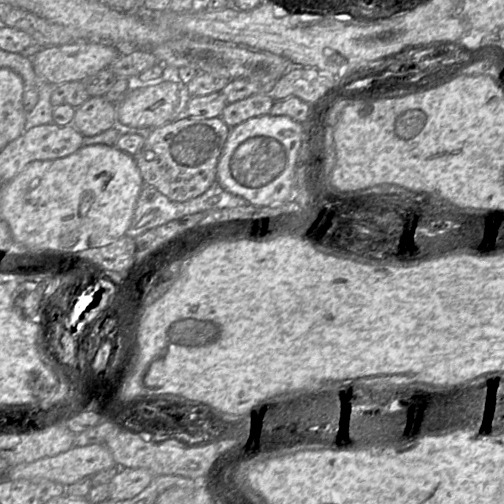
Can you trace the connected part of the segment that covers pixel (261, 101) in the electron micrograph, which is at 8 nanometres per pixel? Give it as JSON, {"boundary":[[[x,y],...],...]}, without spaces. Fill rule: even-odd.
{"boundary":[[[254,94],[234,103],[227,103],[222,111],[221,119],[230,127],[261,115],[269,114],[274,99],[269,94]]]}

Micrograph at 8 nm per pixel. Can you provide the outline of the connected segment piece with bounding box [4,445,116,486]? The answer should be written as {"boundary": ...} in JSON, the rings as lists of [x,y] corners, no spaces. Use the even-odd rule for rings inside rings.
{"boundary":[[[87,445],[72,447],[56,456],[11,466],[4,478],[48,479],[68,486],[85,476],[115,466],[112,453],[105,445]]]}

